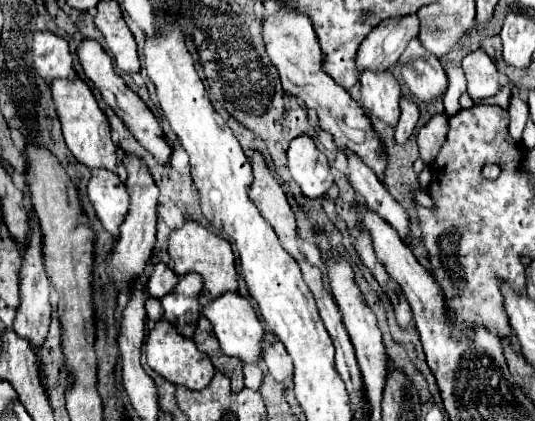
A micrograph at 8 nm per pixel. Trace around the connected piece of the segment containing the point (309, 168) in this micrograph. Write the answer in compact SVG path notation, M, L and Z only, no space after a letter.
M298 135L288 149L288 167L294 181L302 187L304 195L310 199L324 197L334 177L328 167L328 159L316 149L310 135Z

